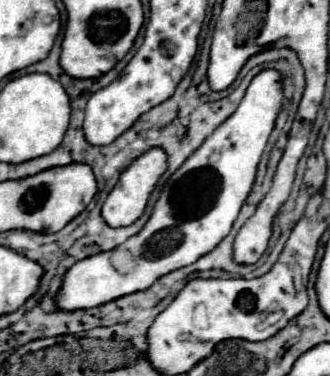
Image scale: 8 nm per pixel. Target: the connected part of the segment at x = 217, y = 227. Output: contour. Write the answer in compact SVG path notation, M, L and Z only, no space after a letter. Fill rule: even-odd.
M266 68L258 72L236 112L170 176L146 226L118 248L84 258L66 272L58 292L58 306L64 310L94 308L120 296L146 290L160 276L194 264L200 256L212 252L220 240L228 236L252 190L256 168L282 108L282 88L284 80L278 70Z

